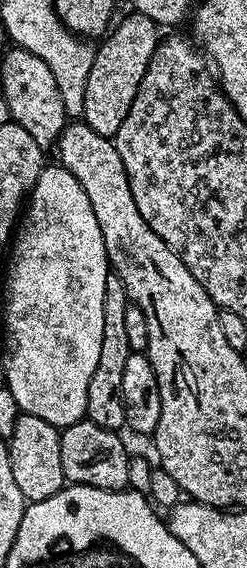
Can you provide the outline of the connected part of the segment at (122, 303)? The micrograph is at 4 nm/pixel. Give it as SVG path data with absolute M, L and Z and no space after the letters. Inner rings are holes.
M111 273L106 278L104 289L104 341L100 344L100 358L96 360L96 369L92 372L92 381L88 381L88 405L86 418L109 431L121 432L126 427L124 413L124 369L131 355L126 335L124 313L128 306L124 281Z

